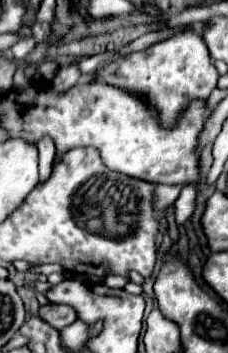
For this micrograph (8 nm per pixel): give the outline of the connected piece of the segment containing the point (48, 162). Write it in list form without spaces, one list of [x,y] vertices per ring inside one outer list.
[[[42,138],[38,142],[38,152],[40,152],[40,182],[46,182],[50,178],[52,170],[52,160],[54,160],[54,144],[50,138]]]

